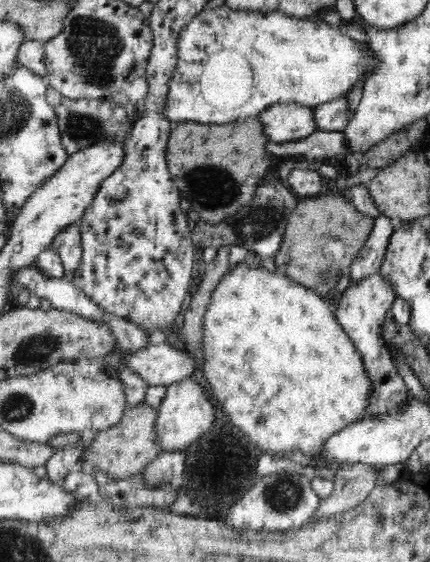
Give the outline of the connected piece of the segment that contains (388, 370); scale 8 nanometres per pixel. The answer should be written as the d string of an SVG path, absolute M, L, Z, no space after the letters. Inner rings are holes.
M380 271L354 279L342 293L342 301L337 316L337 323L344 328L345 335L356 345L360 351L365 368L369 371L369 382L372 383L372 392L368 396L368 408L364 410L366 415L384 415L388 411L398 410L407 402L410 394L404 380L398 373L390 346L386 344L382 336L382 324L386 314L392 309L397 300L396 287L388 280L388 275L380 274Z

